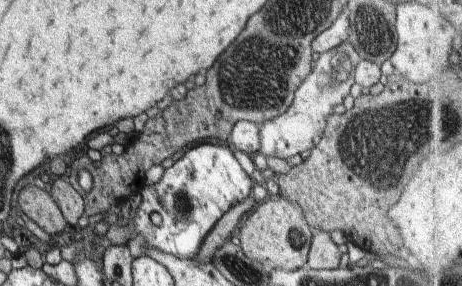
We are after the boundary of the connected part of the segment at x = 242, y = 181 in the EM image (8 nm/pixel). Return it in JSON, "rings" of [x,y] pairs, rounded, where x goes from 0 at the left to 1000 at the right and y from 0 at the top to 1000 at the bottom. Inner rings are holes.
{"rings":[[[435,500],[435,507],[426,507],[424,514],[413,514],[387,563],[379,563],[366,591],[357,591],[357,605],[353,605],[353,619],[340,633],[333,647],[312,647],[305,664],[307,703],[301,710],[301,724],[297,724],[297,738],[292,738],[292,755],[284,745],[284,755],[290,759],[292,769],[292,815],[305,822],[314,839],[314,860],[327,864],[331,871],[342,871],[344,878],[353,878],[355,885],[370,888],[383,902],[407,902],[409,909],[420,909],[429,899],[435,857],[444,839],[444,829],[457,811],[457,801],[465,790],[465,780],[504,720],[522,703],[528,703],[541,678],[545,650],[550,647],[545,626],[535,605],[522,587],[522,577],[513,566],[513,556],[506,549],[506,528],[502,514],[496,514],[491,503],[465,503],[465,500]],[[342,745],[344,759],[353,773],[348,773],[348,787],[335,787],[331,773],[327,773],[327,748]]]}

